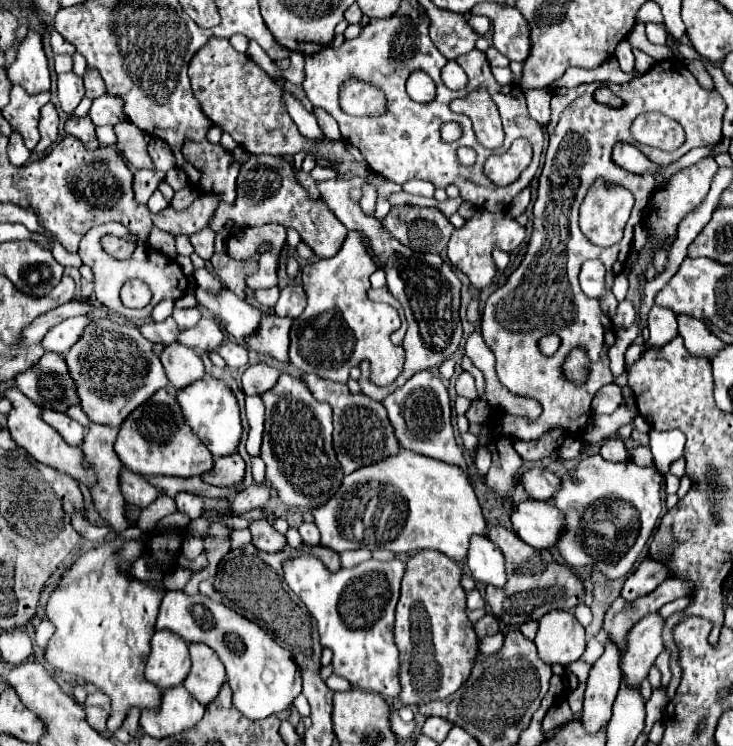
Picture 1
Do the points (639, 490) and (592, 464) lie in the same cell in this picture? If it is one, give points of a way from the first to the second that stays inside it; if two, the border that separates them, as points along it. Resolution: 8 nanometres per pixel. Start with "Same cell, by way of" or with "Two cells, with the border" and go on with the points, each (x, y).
Same cell, by way of (615, 481)

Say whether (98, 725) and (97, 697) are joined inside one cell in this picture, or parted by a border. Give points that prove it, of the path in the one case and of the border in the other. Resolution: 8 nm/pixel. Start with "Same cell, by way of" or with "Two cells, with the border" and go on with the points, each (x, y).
Two cells, with the border (84, 706), (100, 707), (101, 709), (104, 709), (108, 714), (110, 714)

